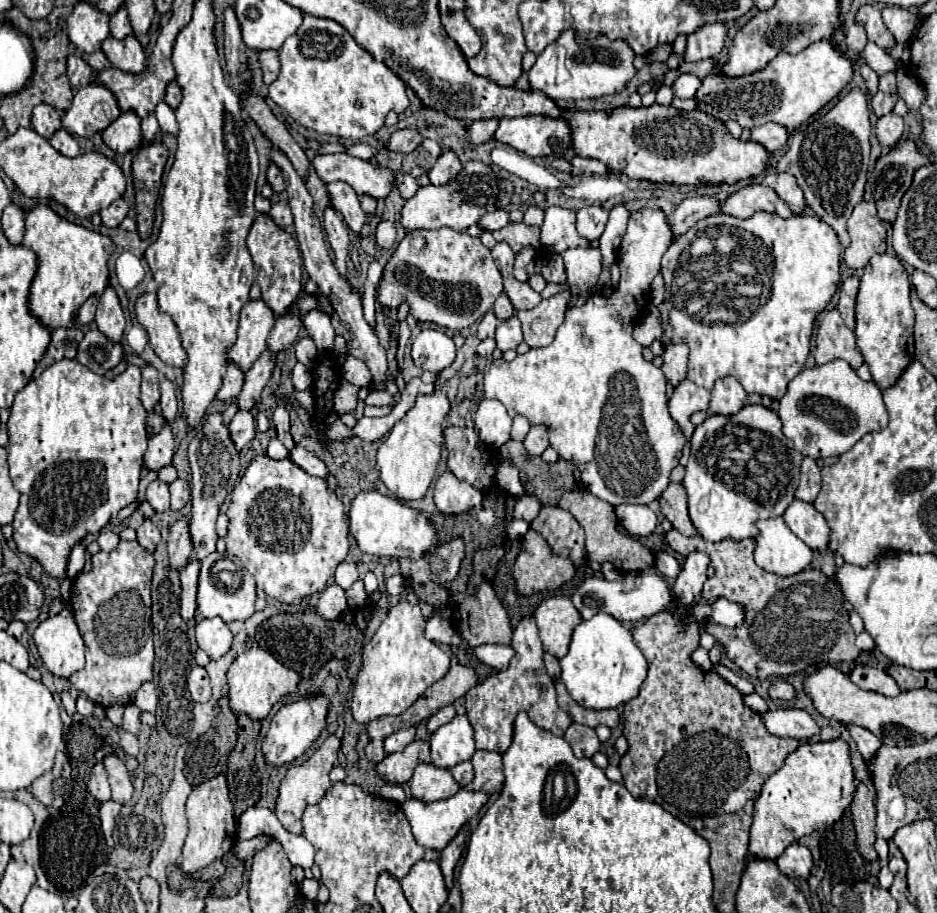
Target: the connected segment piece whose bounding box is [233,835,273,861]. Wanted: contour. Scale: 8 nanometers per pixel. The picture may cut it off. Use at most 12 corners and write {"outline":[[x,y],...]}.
{"outline":[[257,835],[247,841],[235,841],[233,853],[239,861],[251,859],[273,839]]}

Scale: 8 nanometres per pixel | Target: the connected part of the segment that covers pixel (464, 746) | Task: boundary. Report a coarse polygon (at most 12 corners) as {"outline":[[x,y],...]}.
{"outline":[[465,715],[439,727],[431,763],[451,769],[475,753]]}

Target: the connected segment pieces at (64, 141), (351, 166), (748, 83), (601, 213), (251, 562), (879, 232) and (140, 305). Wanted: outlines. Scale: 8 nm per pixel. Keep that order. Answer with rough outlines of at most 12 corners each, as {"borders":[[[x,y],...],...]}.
{"borders":[[[65,129],[55,131],[49,141],[65,157],[81,153],[77,141]],[[347,153],[315,155],[323,183],[385,199],[393,173]],[[833,41],[739,79],[703,79],[699,109],[795,131],[837,97],[857,59]],[[601,205],[577,211],[577,233],[595,241],[605,231],[609,211]],[[255,455],[225,515],[227,553],[287,605],[349,551],[325,479]],[[875,203],[855,205],[843,259],[859,269],[885,253]],[[155,293],[135,303],[137,321],[161,361],[183,369],[187,353]]]}

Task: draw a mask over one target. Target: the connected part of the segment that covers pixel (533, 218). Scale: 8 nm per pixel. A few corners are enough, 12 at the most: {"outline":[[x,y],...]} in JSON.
{"outline":[[541,207],[525,211],[525,223],[541,225],[545,211]]}

